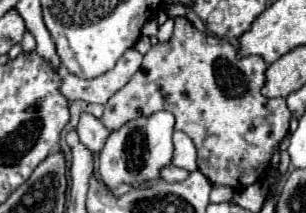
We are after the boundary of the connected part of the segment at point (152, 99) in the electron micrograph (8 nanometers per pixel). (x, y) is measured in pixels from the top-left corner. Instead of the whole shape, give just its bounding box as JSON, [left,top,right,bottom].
[102,18,290,188]

